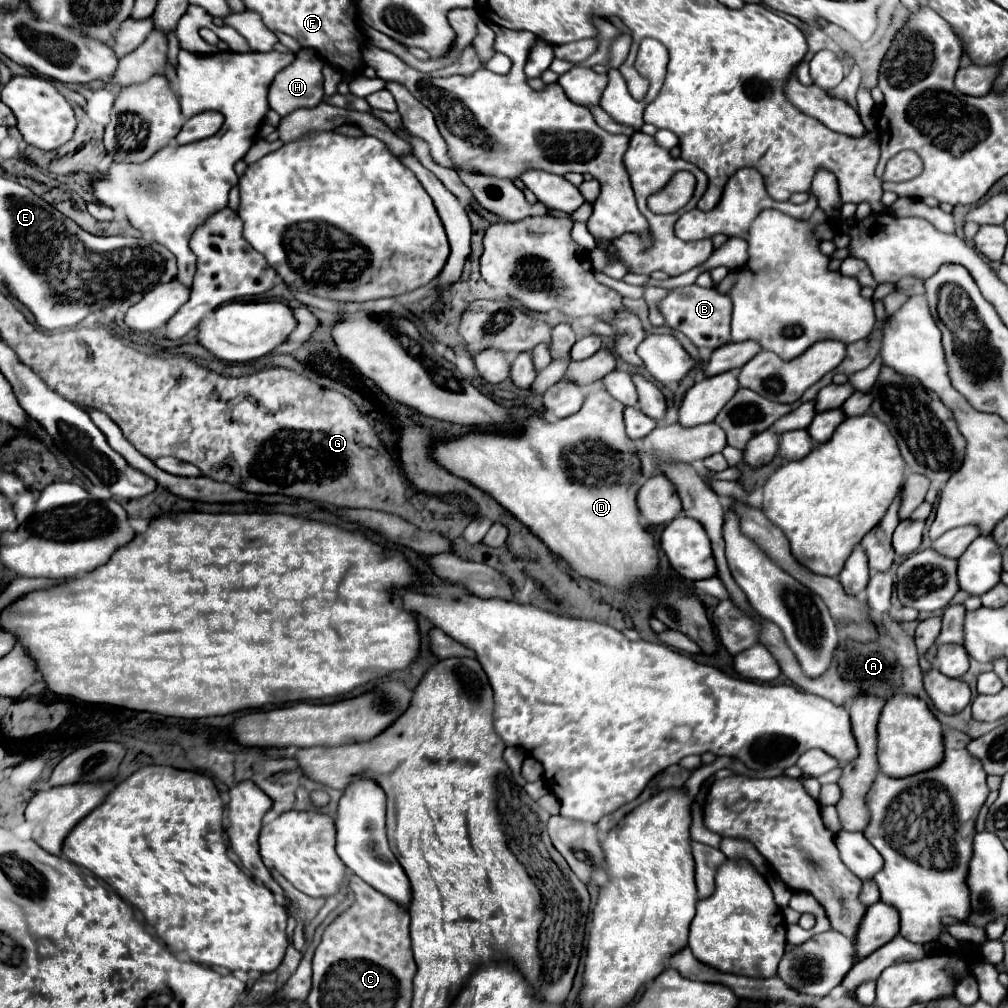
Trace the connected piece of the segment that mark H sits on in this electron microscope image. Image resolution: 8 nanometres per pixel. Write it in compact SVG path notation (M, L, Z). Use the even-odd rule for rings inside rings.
M311 48L299 50L295 62L275 76L269 88L269 106L281 116L287 116L299 108L317 106L323 100L323 74L321 74L323 66L325 66L325 60L315 50Z

